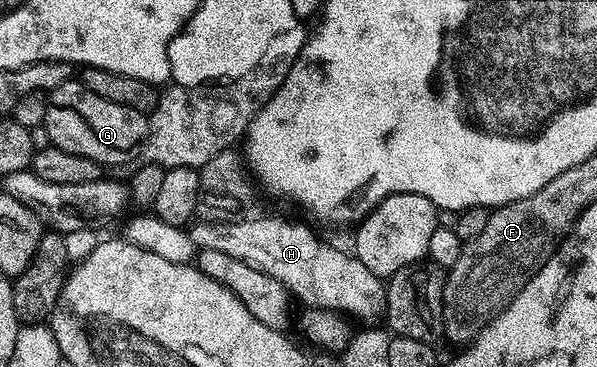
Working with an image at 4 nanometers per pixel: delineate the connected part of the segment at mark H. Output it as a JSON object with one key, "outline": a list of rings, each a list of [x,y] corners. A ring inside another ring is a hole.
{"outline":[[[262,216],[259,220],[246,220],[247,218],[239,218],[236,220],[198,220],[197,222],[191,223],[188,228],[188,235],[190,241],[194,243],[195,249],[198,250],[220,250],[224,254],[229,254],[231,258],[240,258],[248,266],[252,266],[256,270],[260,270],[264,274],[268,274],[272,278],[276,278],[276,282],[280,282],[286,288],[287,293],[291,297],[294,296],[298,300],[303,300],[306,303],[307,309],[312,308],[329,308],[332,312],[341,312],[347,314],[349,317],[355,318],[354,316],[374,316],[383,311],[386,307],[386,284],[384,283],[383,277],[372,274],[372,270],[368,270],[368,266],[364,266],[364,262],[360,262],[358,257],[351,254],[349,251],[340,252],[336,248],[332,248],[330,245],[325,244],[312,229],[306,224],[297,224],[294,220],[280,220],[274,216]]]}

